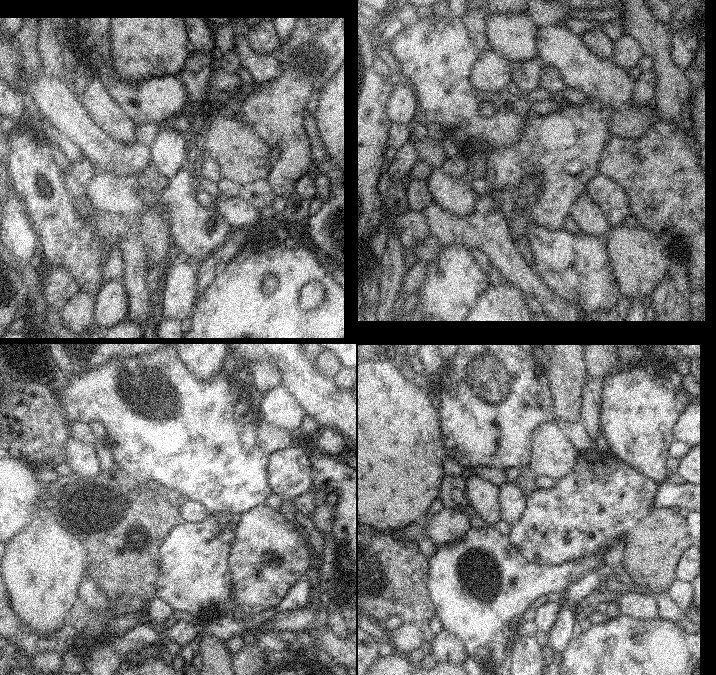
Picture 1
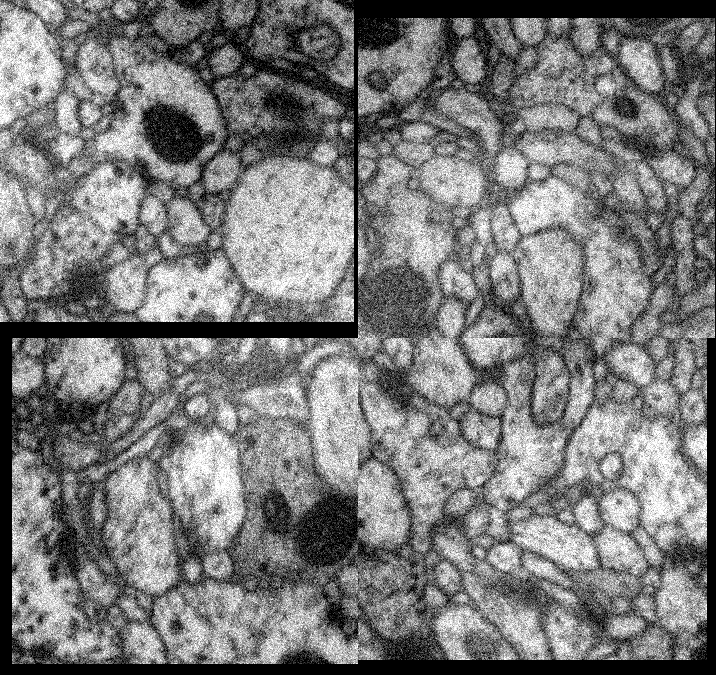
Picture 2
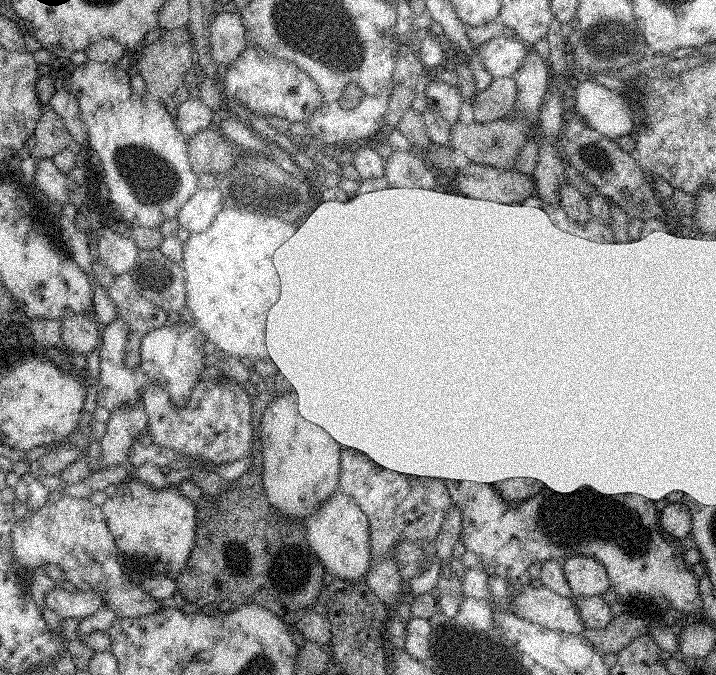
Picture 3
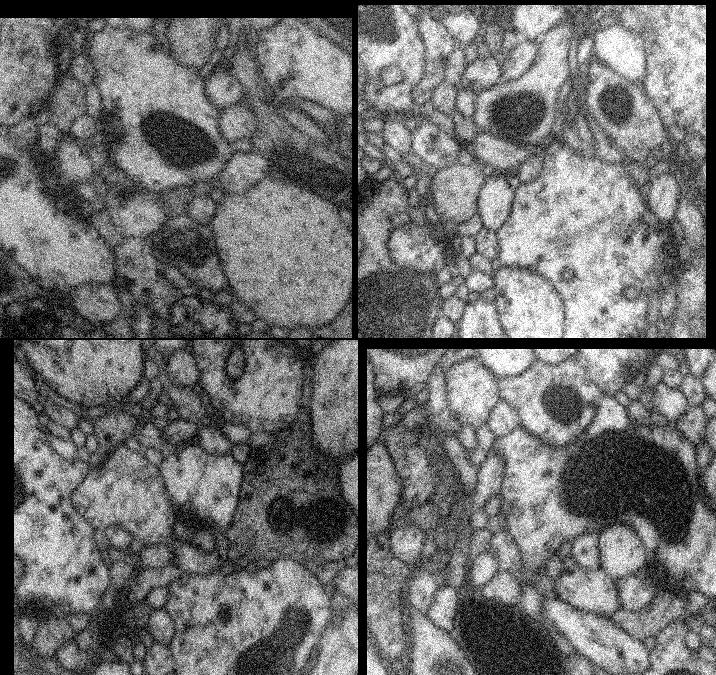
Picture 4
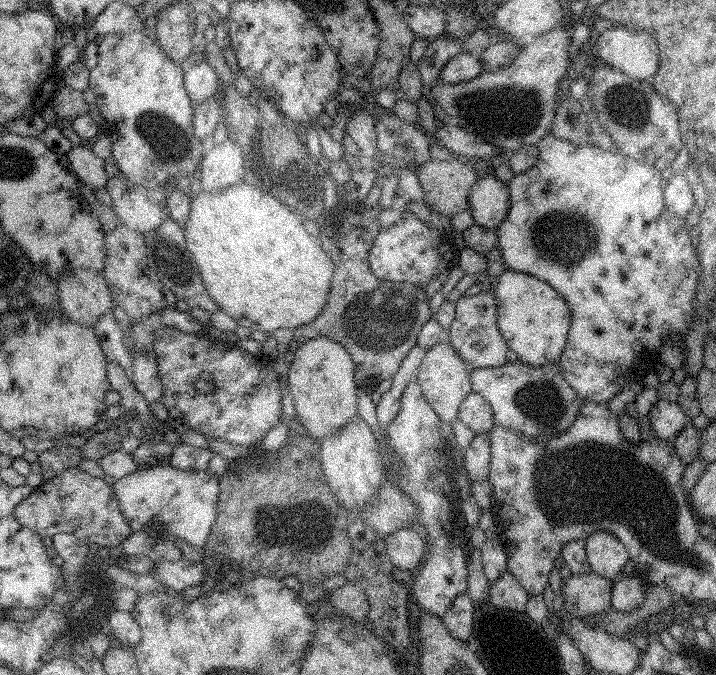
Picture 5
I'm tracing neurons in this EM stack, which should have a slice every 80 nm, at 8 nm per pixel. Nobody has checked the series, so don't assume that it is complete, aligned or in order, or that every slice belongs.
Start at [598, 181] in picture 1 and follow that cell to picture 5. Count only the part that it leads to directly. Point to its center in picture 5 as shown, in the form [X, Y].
[541, 495]

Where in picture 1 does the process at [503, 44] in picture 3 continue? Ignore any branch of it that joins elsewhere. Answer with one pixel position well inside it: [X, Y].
[111, 306]

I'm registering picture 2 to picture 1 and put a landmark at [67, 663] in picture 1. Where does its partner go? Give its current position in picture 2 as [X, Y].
[300, 345]

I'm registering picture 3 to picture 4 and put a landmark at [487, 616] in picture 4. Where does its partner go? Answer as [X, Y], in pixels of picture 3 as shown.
[463, 643]

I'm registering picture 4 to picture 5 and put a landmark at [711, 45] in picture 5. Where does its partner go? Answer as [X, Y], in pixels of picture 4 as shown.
[698, 43]

